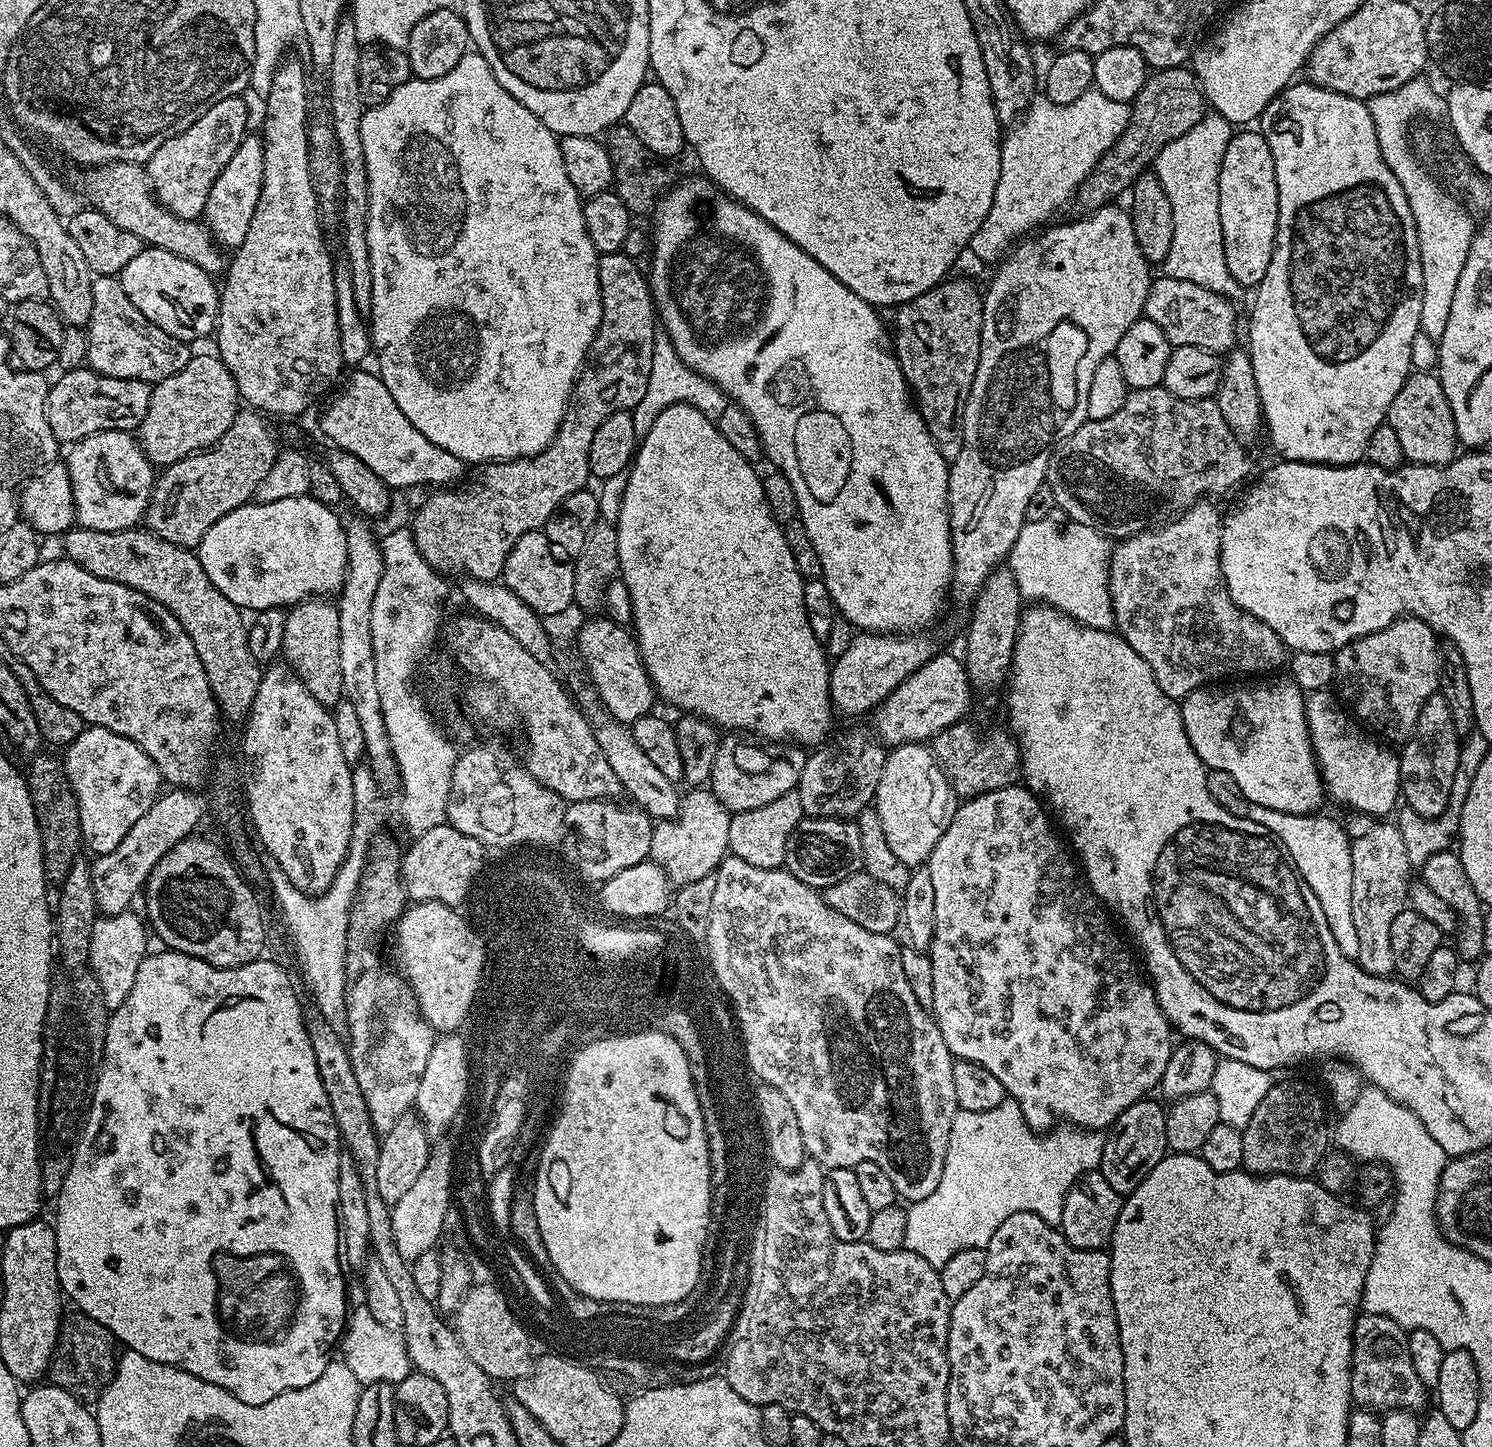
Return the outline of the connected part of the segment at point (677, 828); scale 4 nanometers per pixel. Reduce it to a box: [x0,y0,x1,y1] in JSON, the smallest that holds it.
[648,786,732,886]

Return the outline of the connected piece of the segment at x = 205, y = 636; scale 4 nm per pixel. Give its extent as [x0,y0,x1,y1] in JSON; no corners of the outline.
[63,526,262,722]

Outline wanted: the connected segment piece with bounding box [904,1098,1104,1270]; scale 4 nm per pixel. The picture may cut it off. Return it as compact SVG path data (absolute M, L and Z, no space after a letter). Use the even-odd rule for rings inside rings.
M1005 1098L994 1109L981 1112L957 1111L950 1126L950 1142L946 1146L946 1164L938 1190L926 1198L915 1201L908 1208L904 1247L914 1254L922 1254L930 1266L938 1270L954 1258L958 1250L966 1248L987 1249L990 1238L1010 1214L1033 1212L1047 1224L1059 1225L1068 1191L1086 1172L1095 1172L1102 1162L1104 1136L1096 1130L1075 1126L1057 1126L1047 1134L1037 1134L1025 1124L1020 1103Z

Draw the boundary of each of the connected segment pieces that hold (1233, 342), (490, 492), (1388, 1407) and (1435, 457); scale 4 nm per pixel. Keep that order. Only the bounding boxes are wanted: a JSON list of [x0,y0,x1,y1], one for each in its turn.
[[1143,274,1237,353],[410,251,658,580],[1350,1312,1430,1413],[1386,371,1457,465]]

